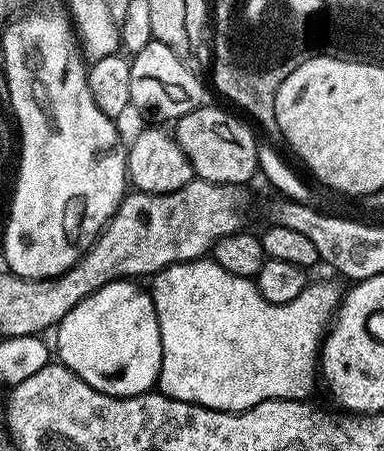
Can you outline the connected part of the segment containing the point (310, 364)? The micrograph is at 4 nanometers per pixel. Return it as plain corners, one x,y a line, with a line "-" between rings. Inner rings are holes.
208,257
199,258
195,262
180,262
174,266
168,266
166,270
160,270
152,279
151,293
155,312
159,320
159,332
161,333
161,371
157,377
156,389
168,398
174,398
180,402
193,402
197,406
206,406
212,410
239,411
247,408
255,408
255,404
263,404
267,400
279,400
280,398
296,398
298,400
308,399
309,393
313,390
313,385
319,382
319,351
322,341
337,313
343,297
342,287
337,287
333,282
313,282
310,281
287,304
273,306
257,291
257,283
252,278
235,276
227,272
227,268
219,268
219,264

